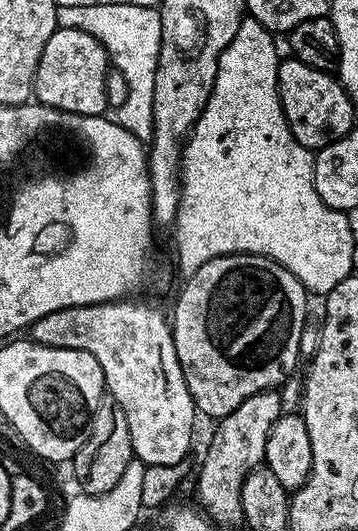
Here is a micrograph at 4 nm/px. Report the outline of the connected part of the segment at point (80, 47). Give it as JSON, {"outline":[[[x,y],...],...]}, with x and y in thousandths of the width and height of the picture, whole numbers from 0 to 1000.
{"outline":[[[156,51],[137,79],[126,79],[126,94],[115,94],[115,117],[103,117],[95,186],[207,218],[291,217],[302,202],[288,156],[302,134],[302,102],[282,77],[232,55]]]}

